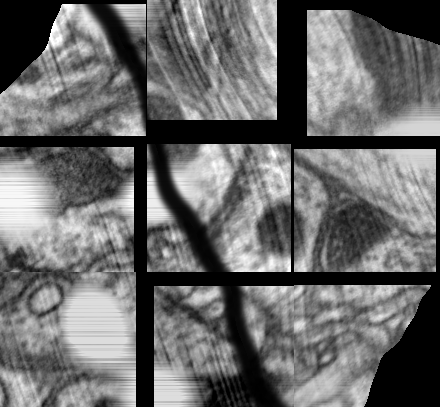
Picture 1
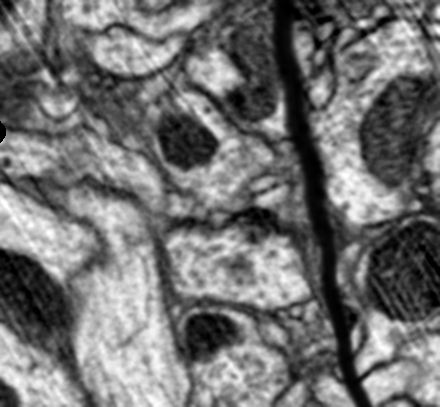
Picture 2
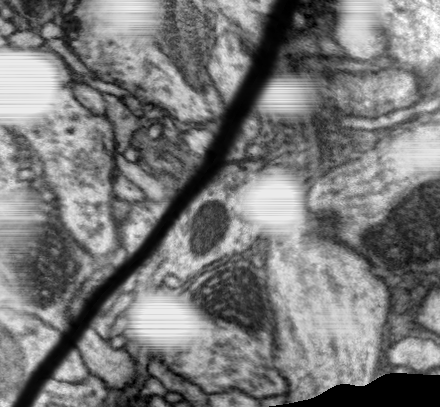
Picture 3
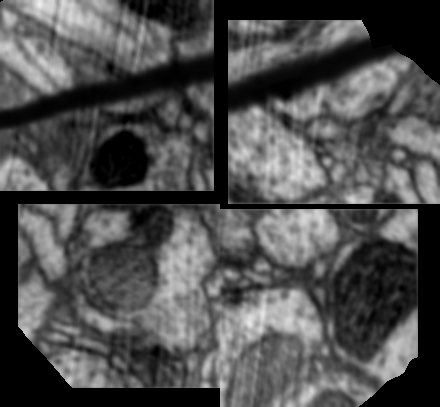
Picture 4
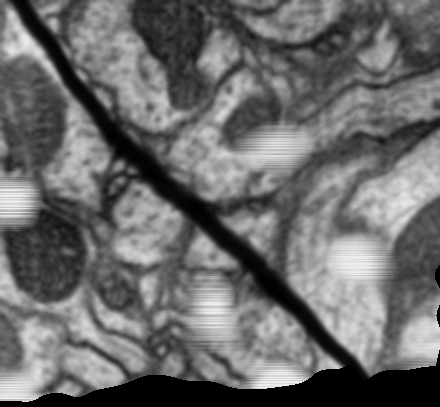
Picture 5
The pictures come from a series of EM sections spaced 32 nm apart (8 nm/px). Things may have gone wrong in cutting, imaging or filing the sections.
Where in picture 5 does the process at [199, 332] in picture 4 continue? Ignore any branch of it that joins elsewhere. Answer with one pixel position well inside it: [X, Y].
[100, 25]

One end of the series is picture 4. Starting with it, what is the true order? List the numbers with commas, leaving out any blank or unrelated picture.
4, 2, 5, 1, 3

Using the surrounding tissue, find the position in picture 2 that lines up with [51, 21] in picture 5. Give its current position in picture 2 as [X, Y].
[332, 24]

